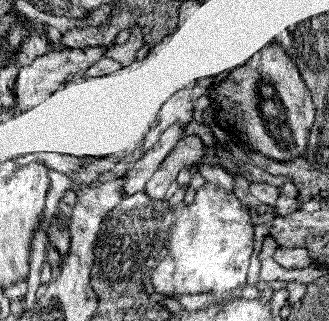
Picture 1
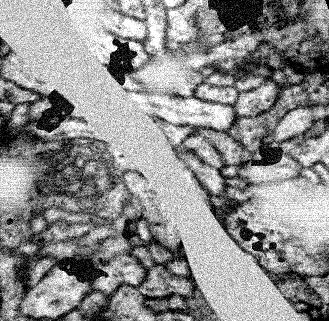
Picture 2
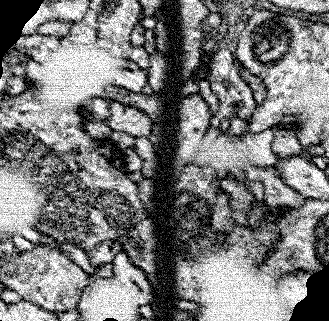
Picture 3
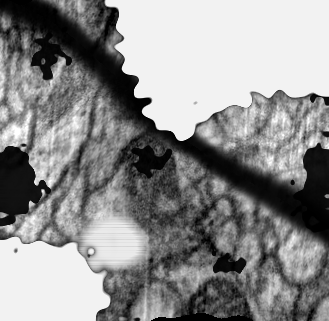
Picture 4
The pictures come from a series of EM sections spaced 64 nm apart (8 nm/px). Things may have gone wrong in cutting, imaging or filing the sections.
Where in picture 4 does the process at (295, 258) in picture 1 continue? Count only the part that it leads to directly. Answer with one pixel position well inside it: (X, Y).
(303, 255)

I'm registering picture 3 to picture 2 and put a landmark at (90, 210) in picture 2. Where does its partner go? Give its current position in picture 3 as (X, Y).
(216, 197)

